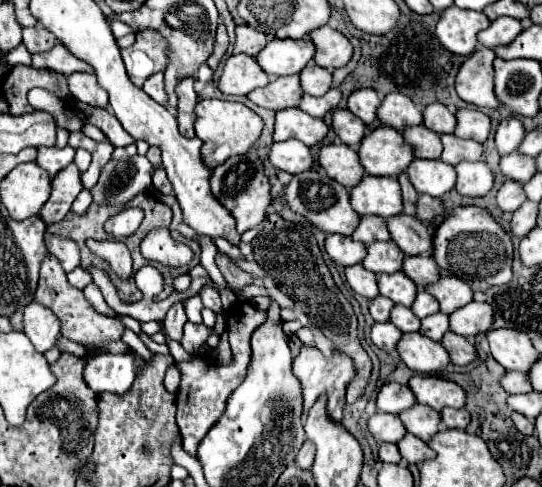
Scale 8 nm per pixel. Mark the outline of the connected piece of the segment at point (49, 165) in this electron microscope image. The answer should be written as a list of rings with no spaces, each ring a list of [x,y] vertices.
[[[39,147],[37,149],[37,165],[49,173],[49,179],[53,179],[65,165],[73,161],[75,149],[73,147]]]

